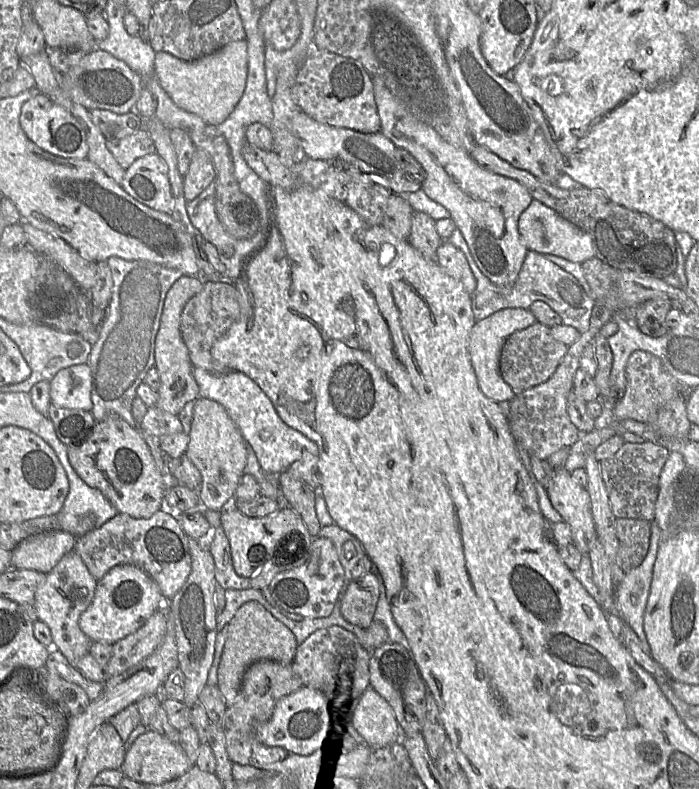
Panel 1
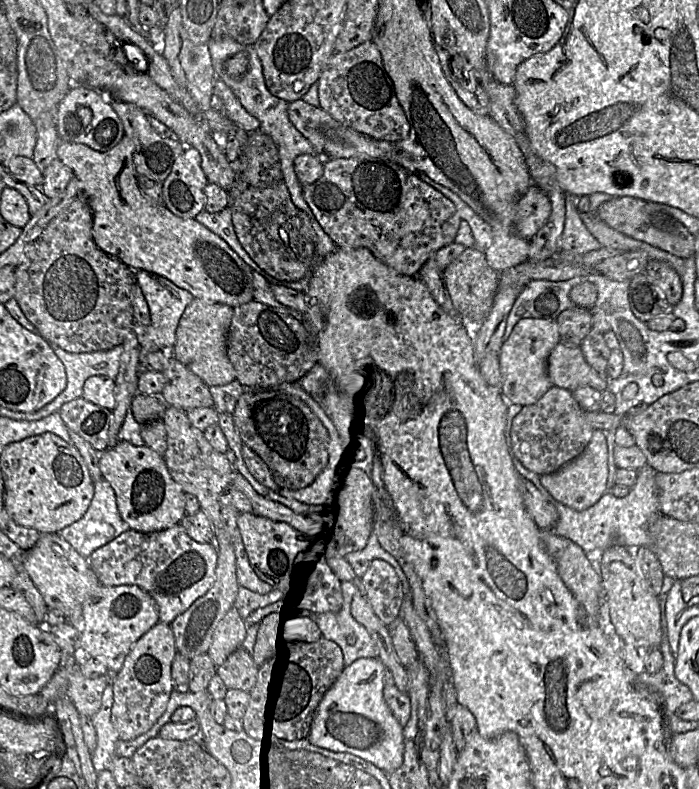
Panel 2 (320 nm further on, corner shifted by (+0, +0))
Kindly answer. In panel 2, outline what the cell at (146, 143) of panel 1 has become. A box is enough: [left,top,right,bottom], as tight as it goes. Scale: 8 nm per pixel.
[110,99,185,183]

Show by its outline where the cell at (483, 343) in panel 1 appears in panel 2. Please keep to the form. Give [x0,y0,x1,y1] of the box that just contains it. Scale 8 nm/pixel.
[498,318,560,405]

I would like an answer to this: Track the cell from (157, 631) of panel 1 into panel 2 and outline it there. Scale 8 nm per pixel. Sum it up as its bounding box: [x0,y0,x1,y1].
[111,622,176,740]

